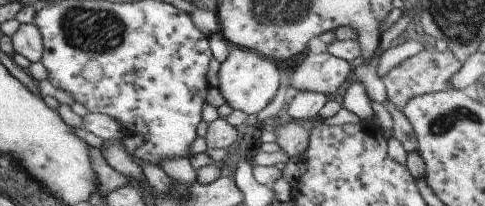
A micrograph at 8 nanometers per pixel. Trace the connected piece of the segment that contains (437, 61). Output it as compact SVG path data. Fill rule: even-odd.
M434 48L424 49L403 60L384 76L388 88L388 100L401 112L406 102L413 97L456 89L451 85L451 78L461 70L462 65L462 62L449 50L441 52Z

